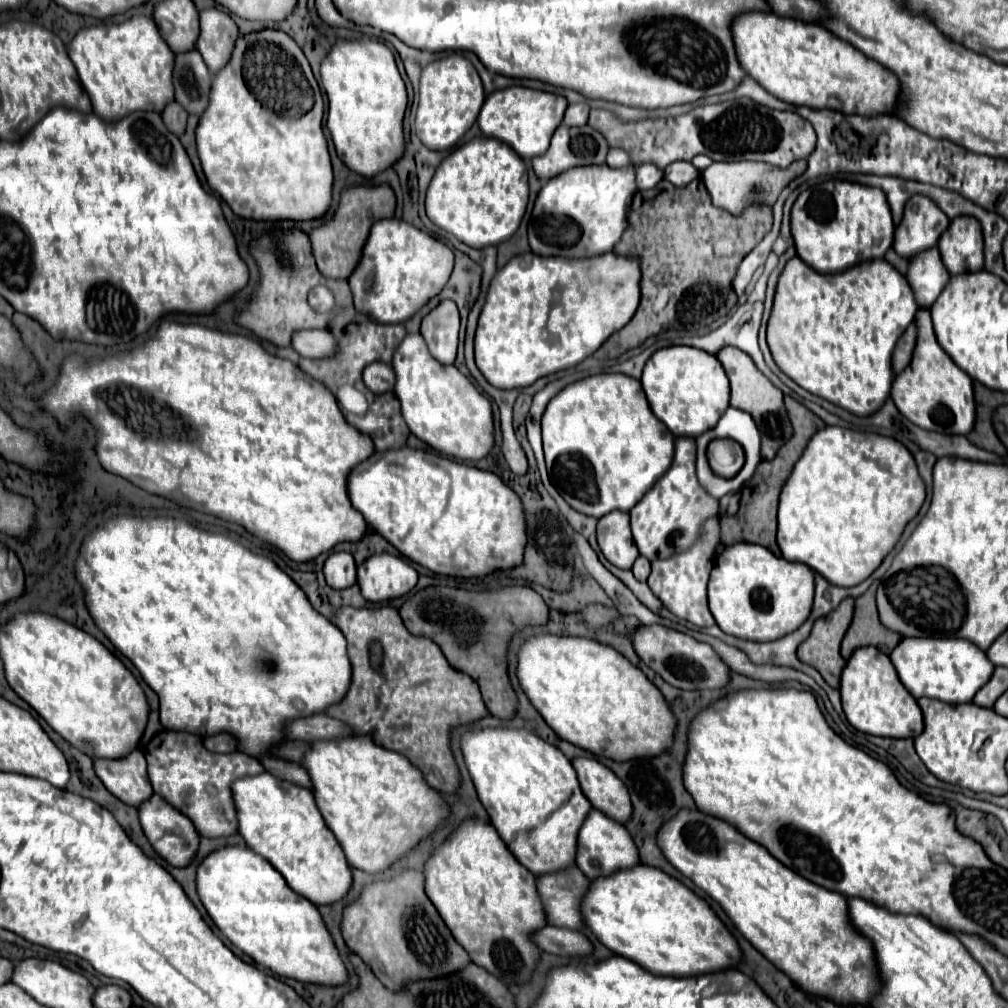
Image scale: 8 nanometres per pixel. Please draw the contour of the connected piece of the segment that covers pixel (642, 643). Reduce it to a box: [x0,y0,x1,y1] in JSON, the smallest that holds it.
[631,624,729,690]

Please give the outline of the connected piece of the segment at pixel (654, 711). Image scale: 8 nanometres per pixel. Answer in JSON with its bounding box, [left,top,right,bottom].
[517,634,675,760]

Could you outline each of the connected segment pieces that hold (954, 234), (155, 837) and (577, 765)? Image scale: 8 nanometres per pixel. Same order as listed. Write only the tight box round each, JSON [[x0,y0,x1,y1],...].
[[939,216,985,276],[137,794,199,866],[571,756,631,824]]

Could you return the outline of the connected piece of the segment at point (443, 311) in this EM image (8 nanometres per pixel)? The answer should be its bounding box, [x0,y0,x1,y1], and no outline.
[421,300,459,364]

